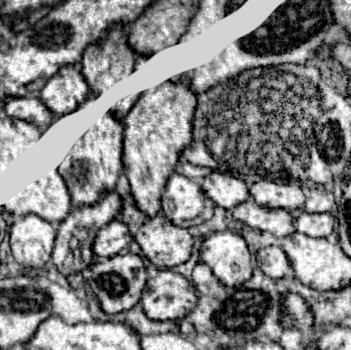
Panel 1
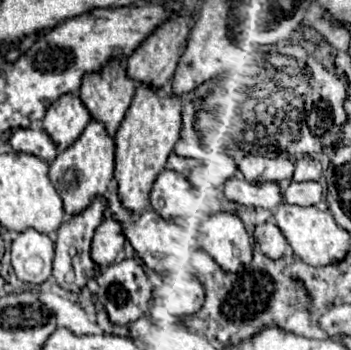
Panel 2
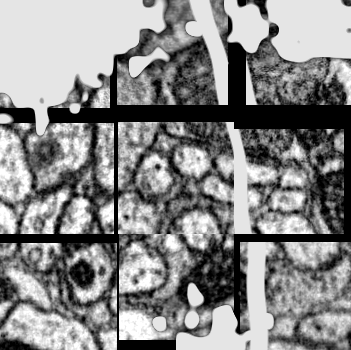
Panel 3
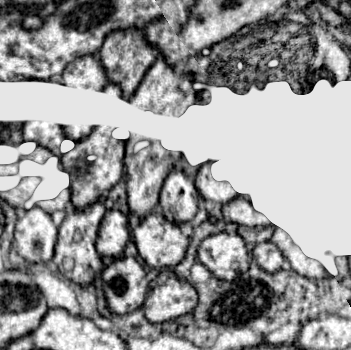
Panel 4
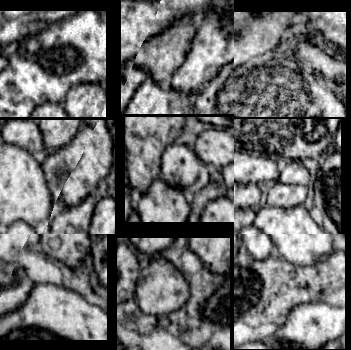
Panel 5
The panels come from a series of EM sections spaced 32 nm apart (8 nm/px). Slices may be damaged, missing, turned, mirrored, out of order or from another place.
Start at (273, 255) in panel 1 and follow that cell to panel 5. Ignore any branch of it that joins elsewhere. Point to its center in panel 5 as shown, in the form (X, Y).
(257, 240)

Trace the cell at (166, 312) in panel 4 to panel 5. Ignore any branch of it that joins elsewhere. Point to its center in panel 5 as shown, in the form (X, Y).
(162, 289)

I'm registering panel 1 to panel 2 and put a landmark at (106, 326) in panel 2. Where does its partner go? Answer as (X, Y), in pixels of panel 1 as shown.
(99, 313)

